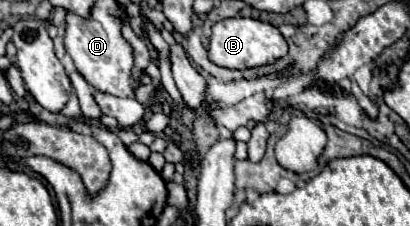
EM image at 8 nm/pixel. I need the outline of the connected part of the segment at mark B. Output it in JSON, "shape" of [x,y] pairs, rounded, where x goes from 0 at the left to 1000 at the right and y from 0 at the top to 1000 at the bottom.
{"shape":[[[554,80],[520,115],[505,230],[510,230],[510,265],[524,274],[529,292],[598,310],[598,301],[622,301],[622,292],[651,292],[690,257],[700,239],[700,186],[685,159],[685,142],[661,106],[646,106],[617,80]]]}

